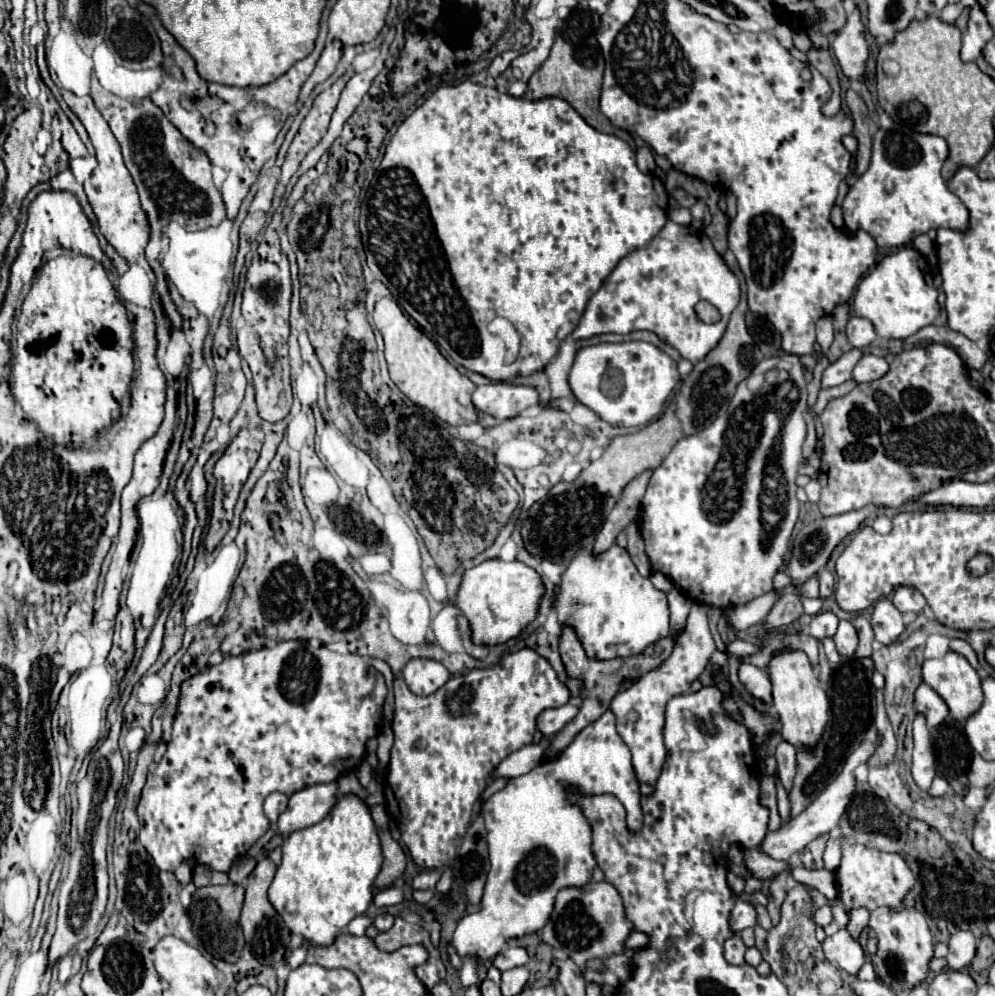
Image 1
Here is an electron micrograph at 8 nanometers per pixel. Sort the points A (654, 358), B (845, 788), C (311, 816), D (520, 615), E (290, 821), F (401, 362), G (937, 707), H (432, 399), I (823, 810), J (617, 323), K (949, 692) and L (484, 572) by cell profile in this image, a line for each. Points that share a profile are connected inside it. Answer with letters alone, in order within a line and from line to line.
A
B I
C E
D L
F H
G
J
K

